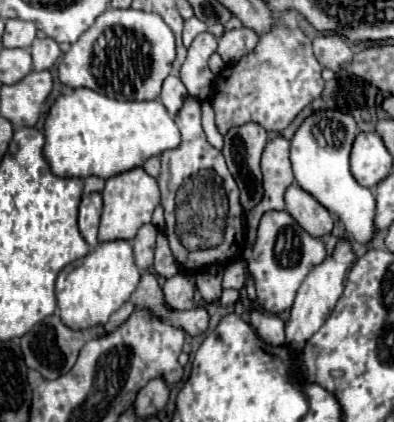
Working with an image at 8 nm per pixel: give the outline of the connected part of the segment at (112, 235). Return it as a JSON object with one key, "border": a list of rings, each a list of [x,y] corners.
{"border":[[[134,168],[130,172],[108,178],[106,188],[102,190],[102,198],[104,198],[104,210],[102,210],[98,240],[100,242],[132,240],[134,234],[140,230],[140,226],[150,224],[152,212],[160,202],[160,190],[152,176],[148,176],[142,168]]]}

